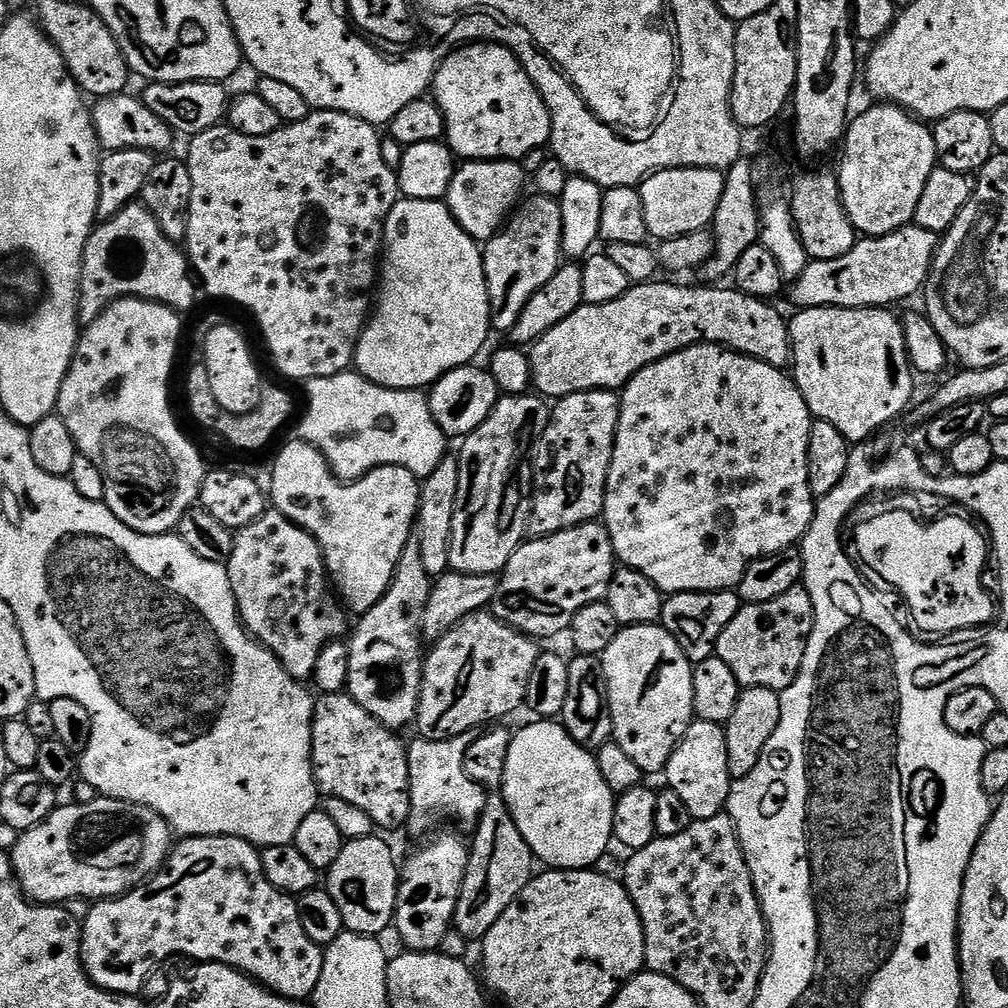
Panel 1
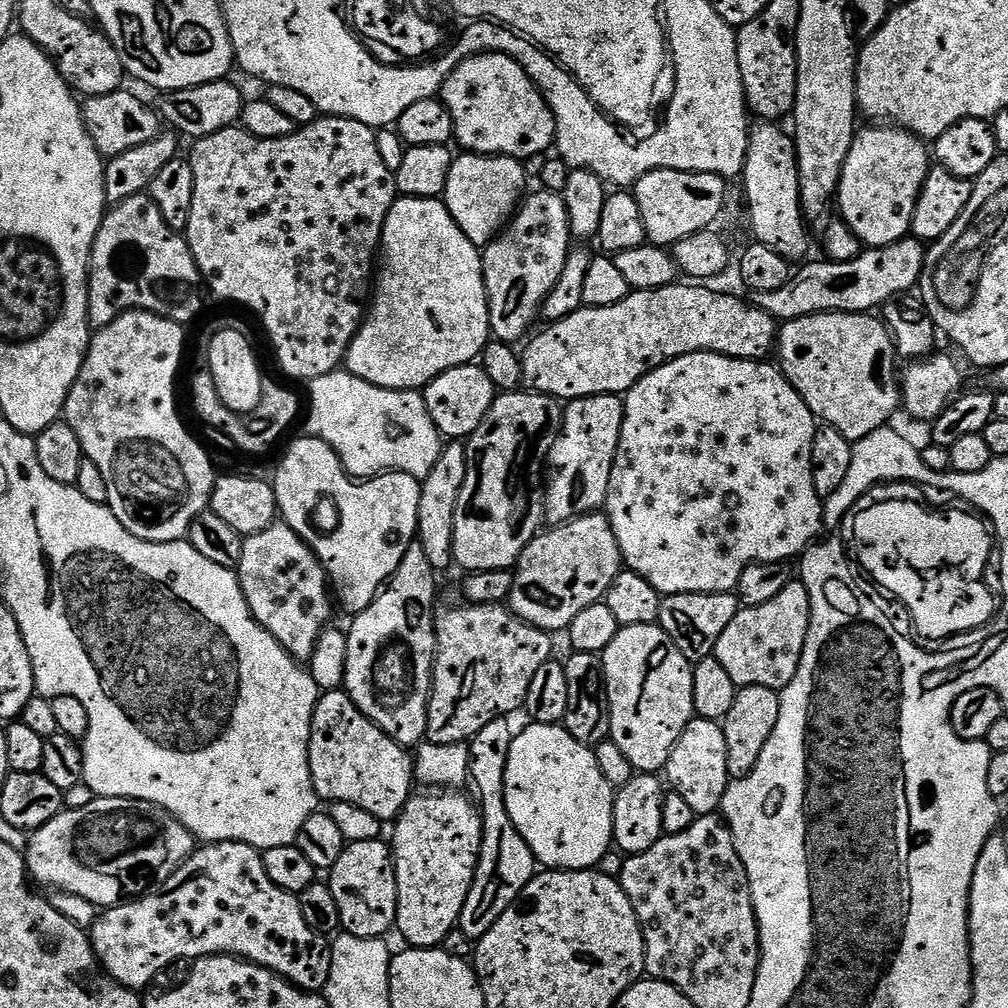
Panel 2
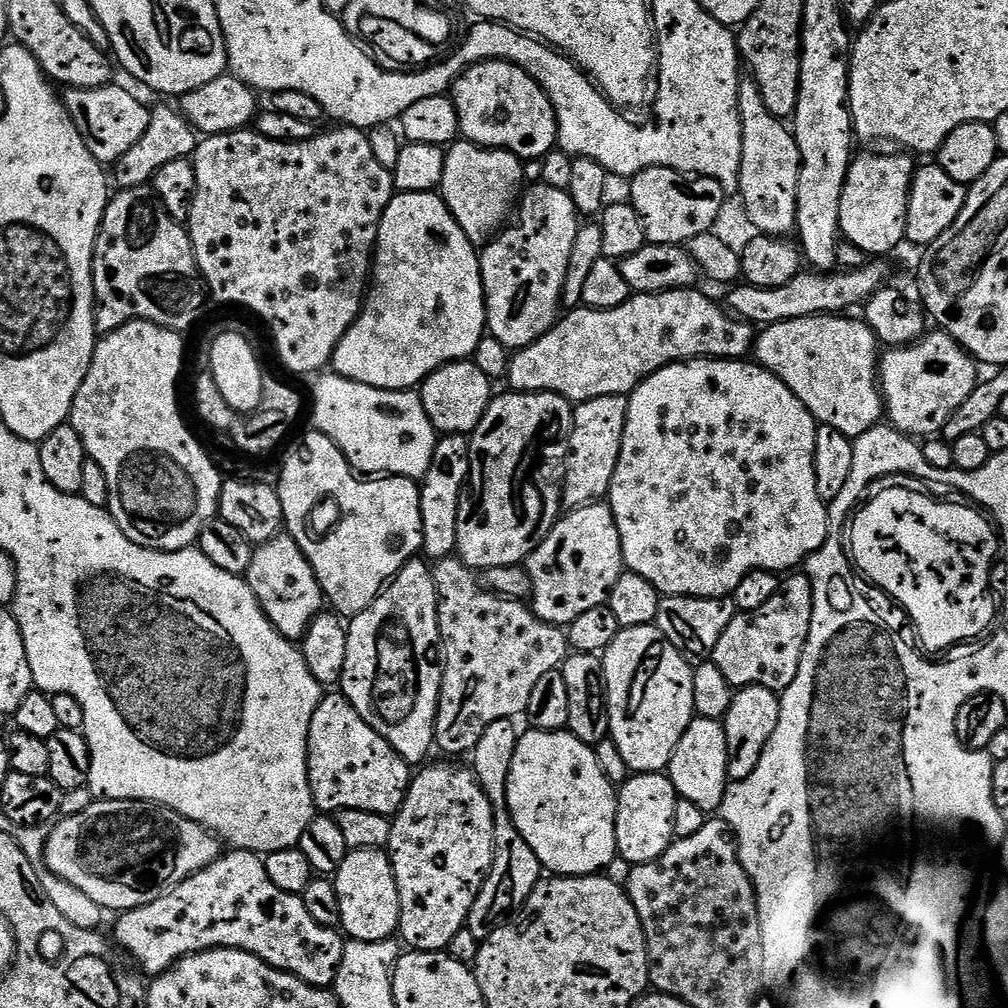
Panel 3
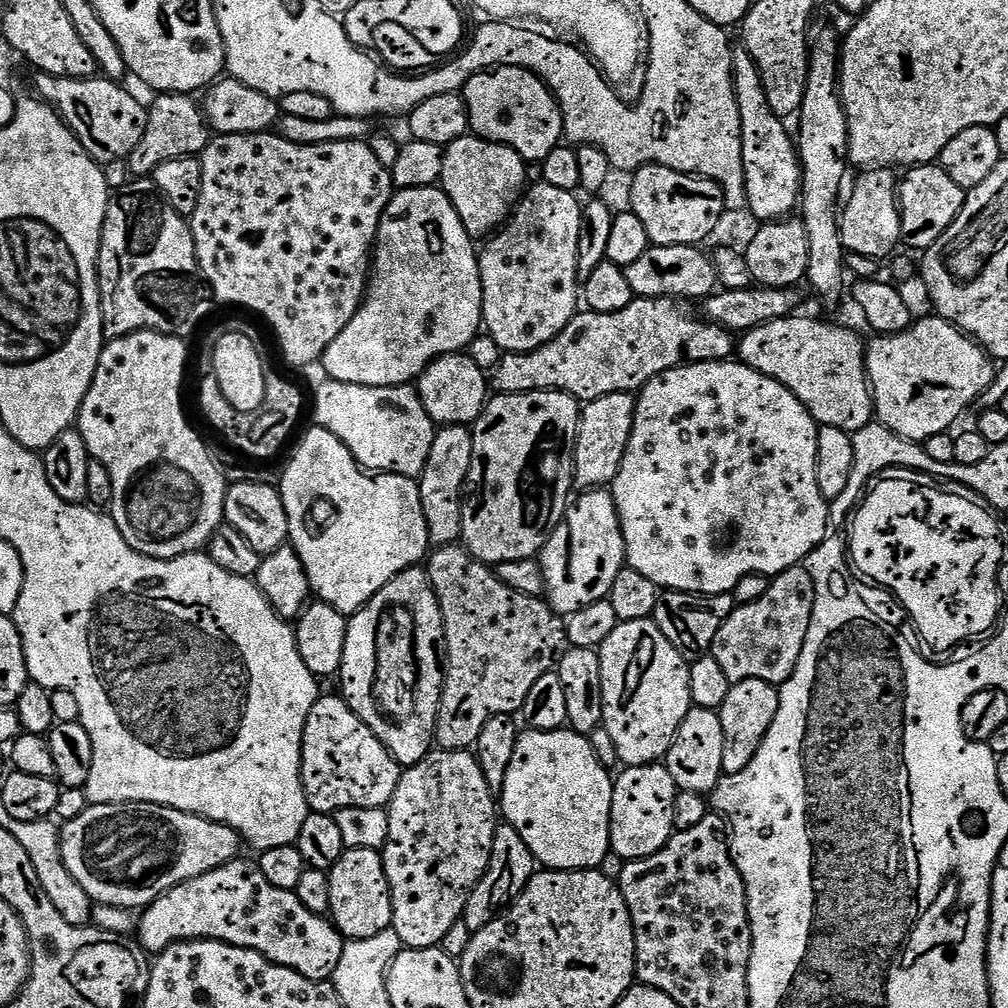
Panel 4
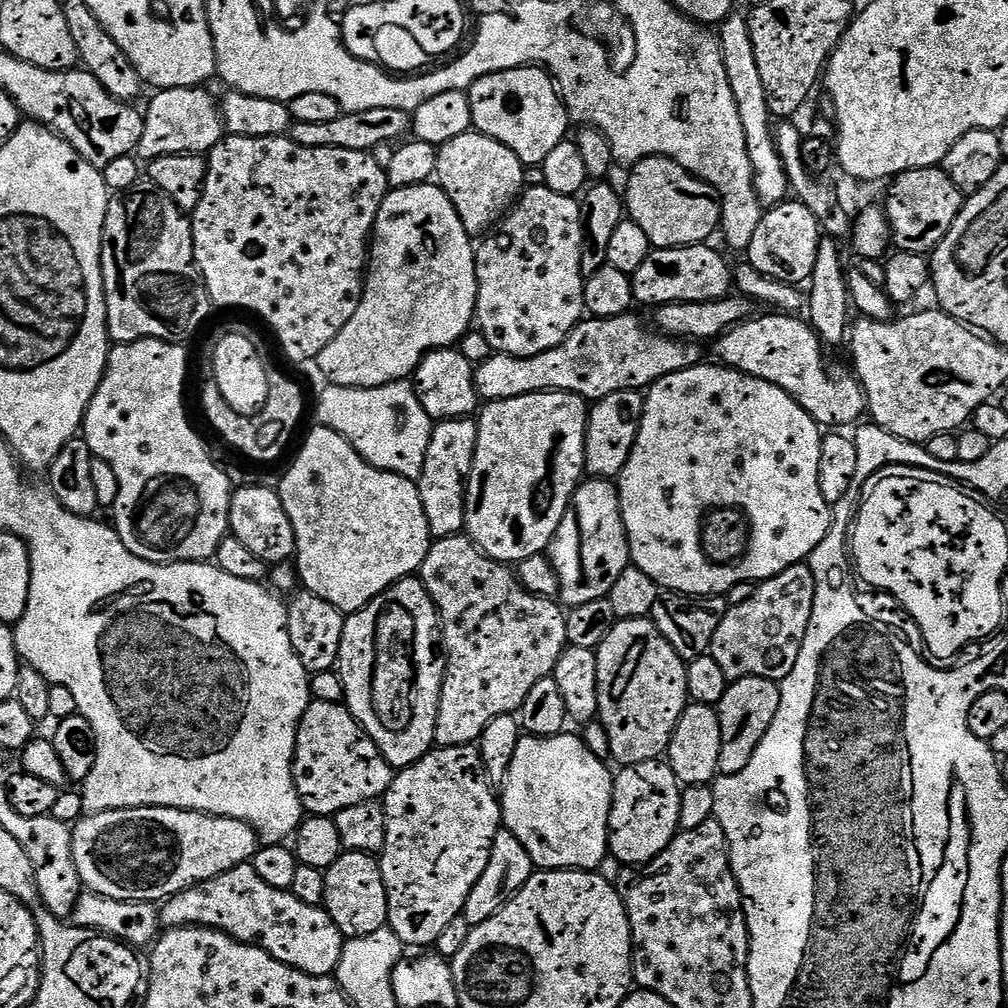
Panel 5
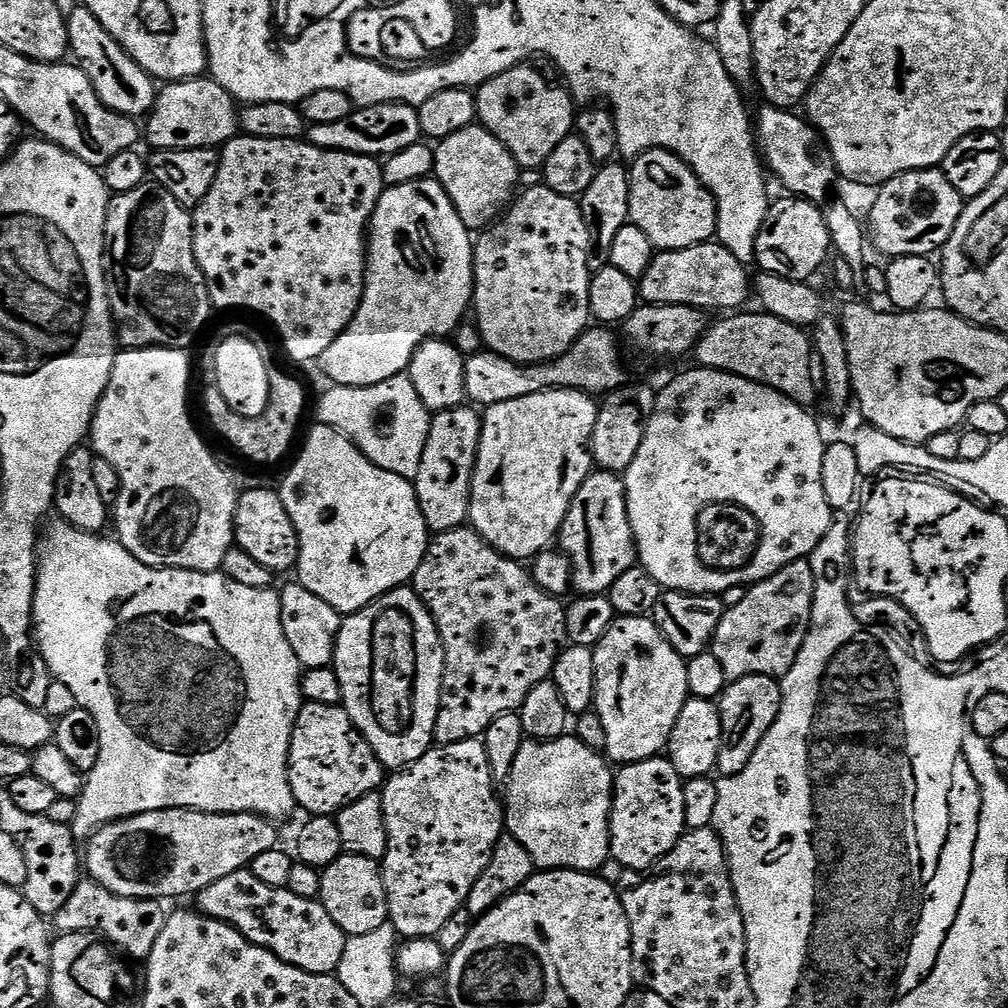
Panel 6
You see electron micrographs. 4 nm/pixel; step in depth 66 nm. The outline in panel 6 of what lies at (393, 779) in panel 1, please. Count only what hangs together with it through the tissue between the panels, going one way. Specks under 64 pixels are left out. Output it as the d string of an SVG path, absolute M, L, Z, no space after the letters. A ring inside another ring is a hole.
M305 703L294 722L292 745L288 755L288 777L297 805L301 809L305 808L309 817L335 817L337 812L350 806L350 802L358 802L358 798L377 791L385 783L386 769L374 754L370 742L366 742L366 738L354 726L345 708L340 704Z

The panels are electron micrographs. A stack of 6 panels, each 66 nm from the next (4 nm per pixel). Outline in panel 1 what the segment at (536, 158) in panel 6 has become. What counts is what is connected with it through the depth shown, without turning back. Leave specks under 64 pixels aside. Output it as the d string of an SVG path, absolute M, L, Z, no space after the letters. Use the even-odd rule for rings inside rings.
M473 42L453 50L438 66L430 96L444 115L446 143L461 161L520 162L530 150L551 141L552 115L546 102L518 57L503 44Z

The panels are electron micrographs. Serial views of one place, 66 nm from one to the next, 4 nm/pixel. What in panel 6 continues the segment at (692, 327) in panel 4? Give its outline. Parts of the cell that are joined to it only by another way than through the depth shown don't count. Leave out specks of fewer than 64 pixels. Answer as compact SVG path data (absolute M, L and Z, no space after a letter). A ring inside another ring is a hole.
M604 326L589 327L566 354L544 364L519 364L487 350L469 356L464 362L468 400L476 406L487 406L498 402L514 402L514 398L526 398L530 394L549 392L551 388L572 388L575 392L586 392L593 398L614 392L617 388L624 387L626 377L624 364L620 361L622 344L617 333L615 336L612 332L615 331Z

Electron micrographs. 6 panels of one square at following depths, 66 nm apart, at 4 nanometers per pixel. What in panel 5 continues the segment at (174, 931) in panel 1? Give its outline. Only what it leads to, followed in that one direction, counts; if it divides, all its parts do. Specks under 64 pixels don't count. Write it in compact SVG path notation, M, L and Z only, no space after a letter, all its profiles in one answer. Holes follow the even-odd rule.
M251 862L234 866L234 870L218 874L218 878L210 878L204 884L187 888L185 892L179 892L176 896L169 896L163 901L159 914L161 925L165 929L189 926L213 928L241 940L243 944L252 944L256 948L266 950L278 962L311 976L332 976L342 958L342 950L346 943L346 938L323 907L315 908L302 902L290 890L266 886L266 882L258 878L258 870L254 870Z

